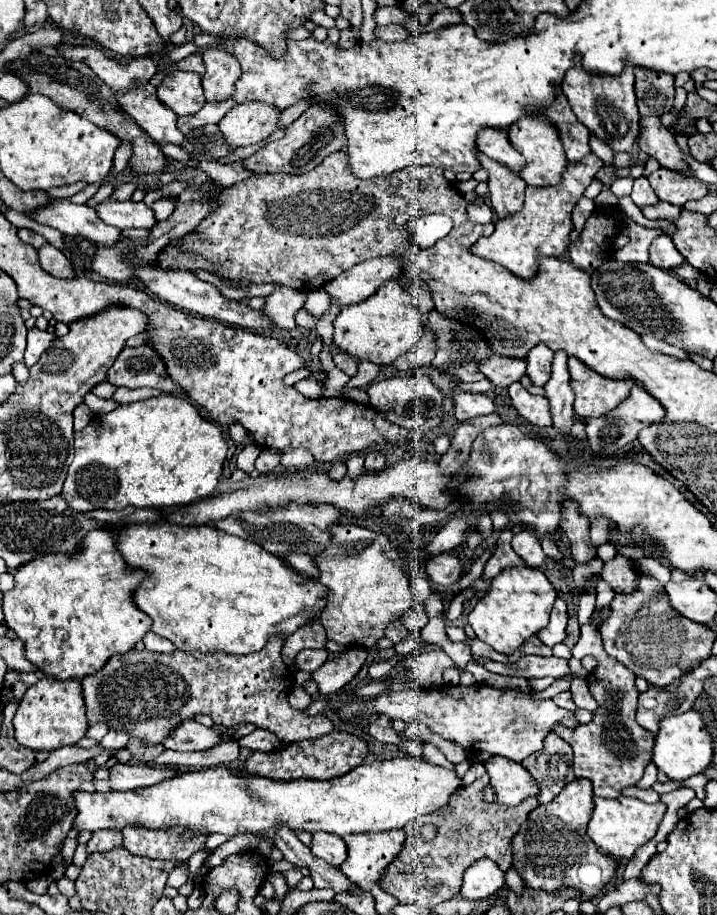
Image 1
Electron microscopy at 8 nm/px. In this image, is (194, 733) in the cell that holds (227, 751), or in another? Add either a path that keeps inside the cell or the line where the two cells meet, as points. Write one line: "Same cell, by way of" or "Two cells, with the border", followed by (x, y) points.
Two cells, with the border (166, 750), (178, 752), (206, 751), (218, 745), (223, 738)

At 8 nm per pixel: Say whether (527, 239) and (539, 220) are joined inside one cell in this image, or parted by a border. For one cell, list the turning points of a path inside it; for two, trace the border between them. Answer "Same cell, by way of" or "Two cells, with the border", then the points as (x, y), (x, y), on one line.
Same cell, by way of (534, 229)

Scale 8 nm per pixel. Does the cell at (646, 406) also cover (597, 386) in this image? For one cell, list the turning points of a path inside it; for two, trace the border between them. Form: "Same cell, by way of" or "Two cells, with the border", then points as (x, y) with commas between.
Two cells, with the border (586, 420), (602, 417), (609, 413), (609, 411), (616, 409), (623, 401), (627, 400), (634, 385)

